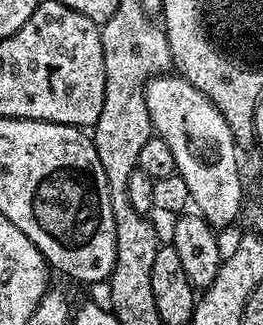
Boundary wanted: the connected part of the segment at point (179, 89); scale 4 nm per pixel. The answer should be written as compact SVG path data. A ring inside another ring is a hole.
M174 73L152 78L147 84L145 102L149 104L152 131L169 144L175 169L189 187L194 209L210 226L227 226L243 206L243 178L239 175L239 158L235 137L217 108L189 80Z

